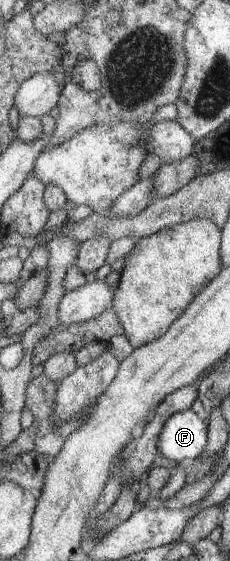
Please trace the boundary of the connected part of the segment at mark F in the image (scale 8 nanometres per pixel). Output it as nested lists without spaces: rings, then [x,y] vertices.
[[[194,411],[177,412],[168,419],[158,449],[164,457],[178,463],[196,460],[208,445],[210,425]]]

